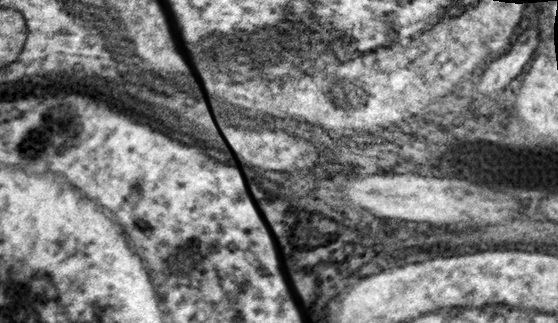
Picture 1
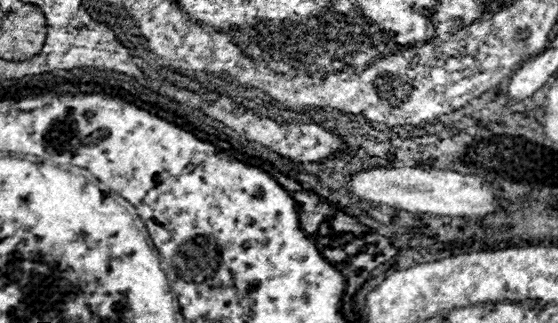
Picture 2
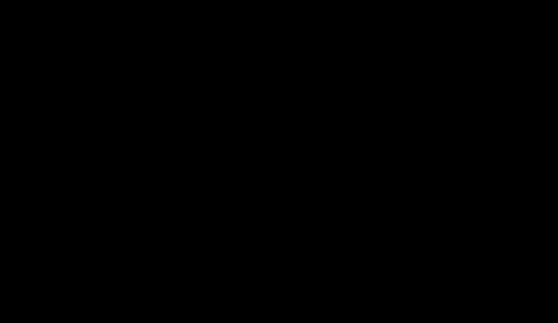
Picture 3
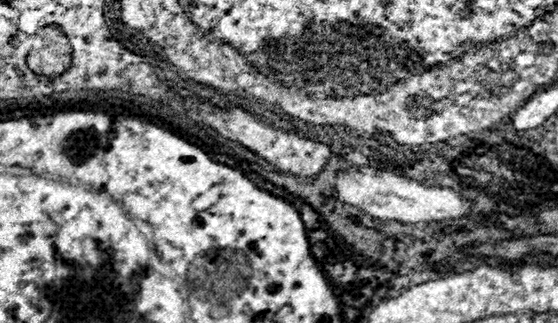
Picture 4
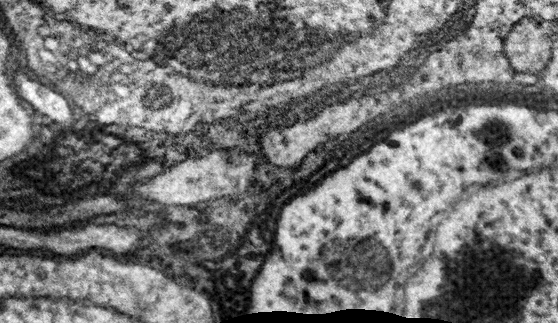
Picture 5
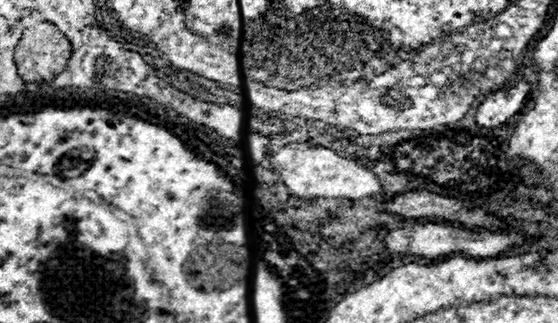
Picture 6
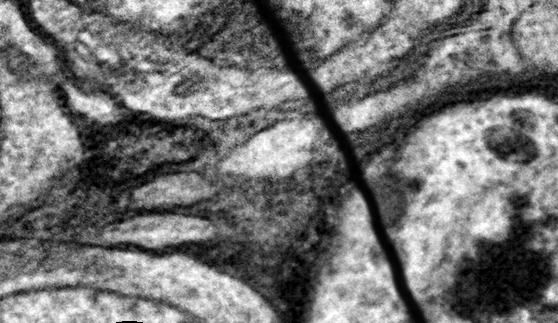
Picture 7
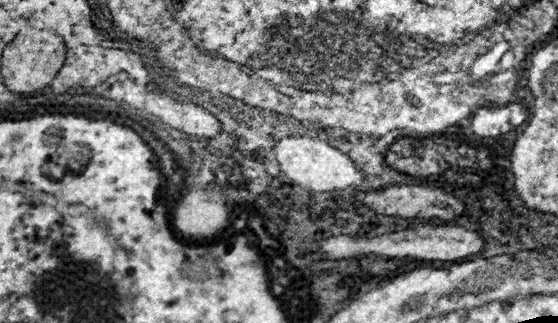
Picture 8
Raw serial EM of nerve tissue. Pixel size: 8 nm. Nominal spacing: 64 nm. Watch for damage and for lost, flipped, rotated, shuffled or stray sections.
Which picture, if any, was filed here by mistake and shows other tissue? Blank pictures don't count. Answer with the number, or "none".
none

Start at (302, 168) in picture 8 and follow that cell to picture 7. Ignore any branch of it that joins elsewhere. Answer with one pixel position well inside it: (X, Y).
(277, 152)

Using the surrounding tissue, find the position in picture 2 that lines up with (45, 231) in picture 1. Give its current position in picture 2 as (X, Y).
(69, 222)

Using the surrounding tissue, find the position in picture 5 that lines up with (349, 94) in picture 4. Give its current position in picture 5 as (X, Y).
(230, 81)

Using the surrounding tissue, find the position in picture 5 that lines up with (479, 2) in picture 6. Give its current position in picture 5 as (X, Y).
(67, 2)

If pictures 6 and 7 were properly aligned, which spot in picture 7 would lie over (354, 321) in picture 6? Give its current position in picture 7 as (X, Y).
(237, 306)

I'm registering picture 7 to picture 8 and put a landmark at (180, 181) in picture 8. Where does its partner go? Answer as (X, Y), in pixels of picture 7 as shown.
(393, 170)

